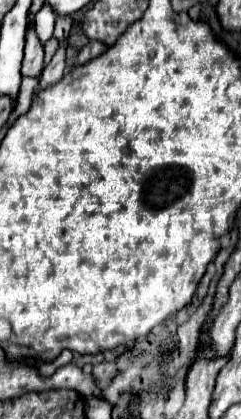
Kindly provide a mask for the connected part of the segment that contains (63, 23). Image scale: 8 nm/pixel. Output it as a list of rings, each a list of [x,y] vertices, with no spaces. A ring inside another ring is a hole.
[[[70,17],[58,18],[55,23],[53,36],[58,40],[64,40],[64,38],[67,38],[71,32],[72,23]]]

